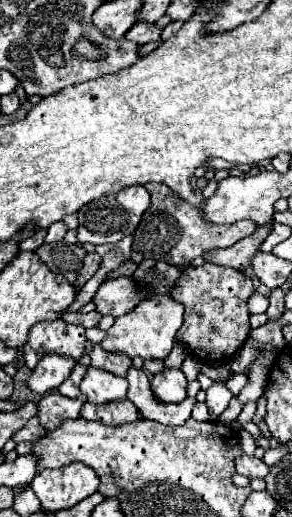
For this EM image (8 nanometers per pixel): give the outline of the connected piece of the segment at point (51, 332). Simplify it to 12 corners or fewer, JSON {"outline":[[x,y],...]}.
{"outline":[[62,318],[32,326],[22,348],[30,370],[46,354],[80,358],[86,334]]}

